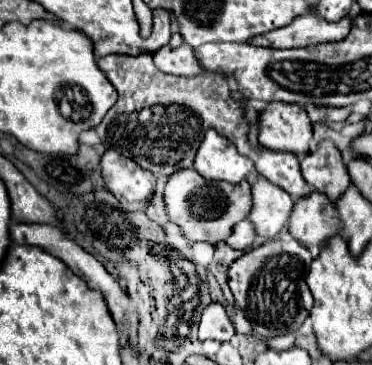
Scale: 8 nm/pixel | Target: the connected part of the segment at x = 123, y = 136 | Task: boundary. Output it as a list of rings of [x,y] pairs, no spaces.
[[[150,53],[104,55],[98,59],[98,67],[116,87],[118,101],[94,131],[108,149],[116,149],[120,155],[136,161],[142,169],[148,169],[154,175],[172,175],[174,171],[192,167],[200,137],[204,131],[216,129],[220,135],[232,139],[242,155],[254,161],[260,175],[282,187],[292,199],[308,197],[312,191],[300,173],[296,155],[254,149],[248,143],[248,125],[242,117],[242,105],[232,101],[228,81],[222,75],[202,73],[196,77],[178,77],[162,73],[154,67]]]

